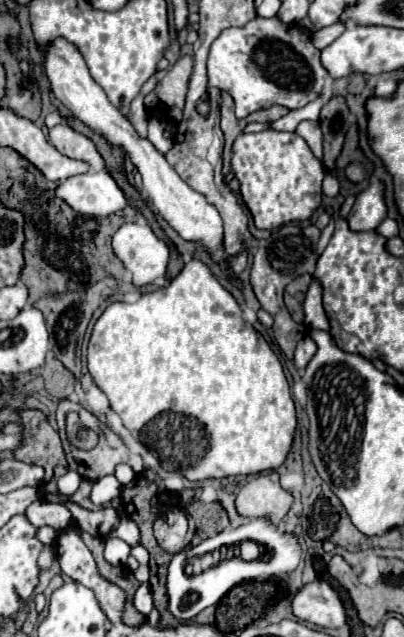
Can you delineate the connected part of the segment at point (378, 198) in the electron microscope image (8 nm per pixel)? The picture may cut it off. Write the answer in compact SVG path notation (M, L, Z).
M376 181L356 197L352 211L348 213L348 223L354 231L370 231L376 229L384 217L386 217L384 183Z

